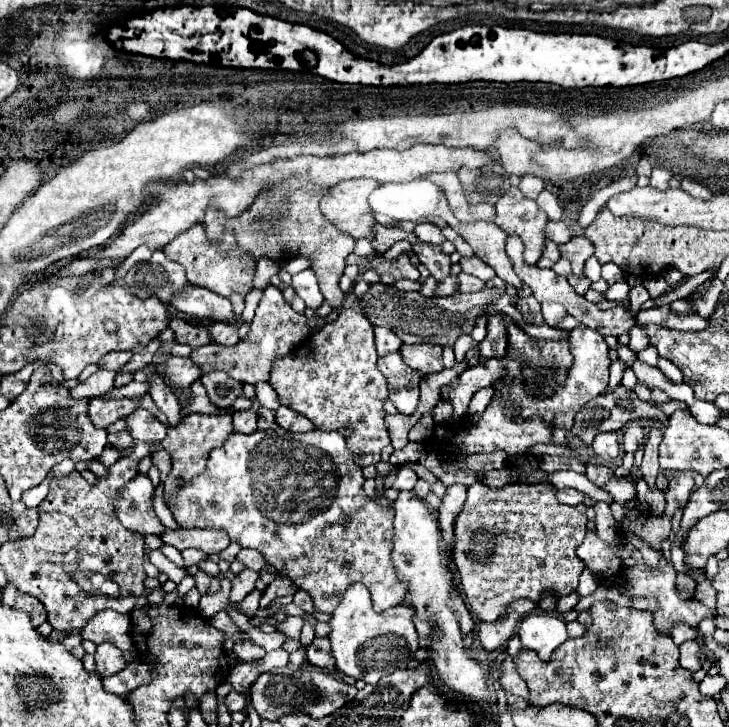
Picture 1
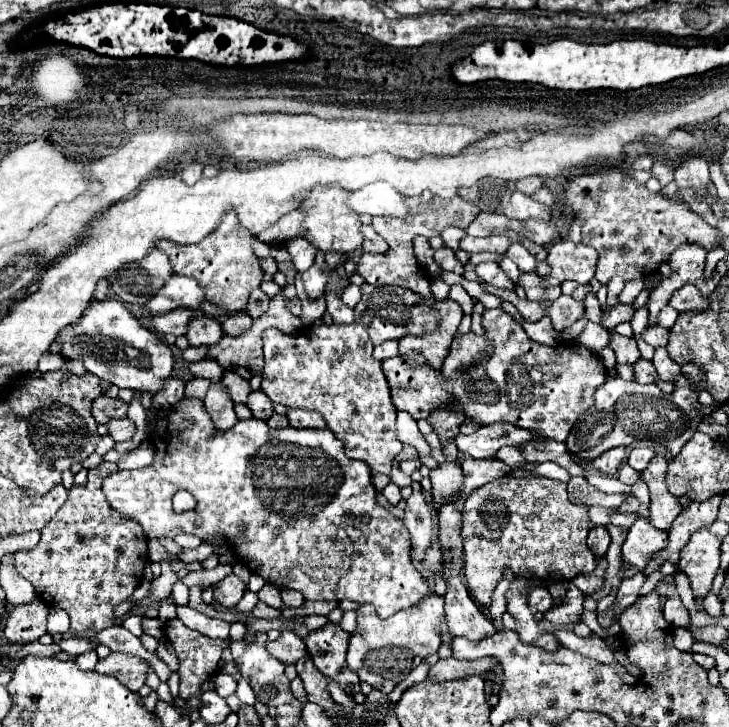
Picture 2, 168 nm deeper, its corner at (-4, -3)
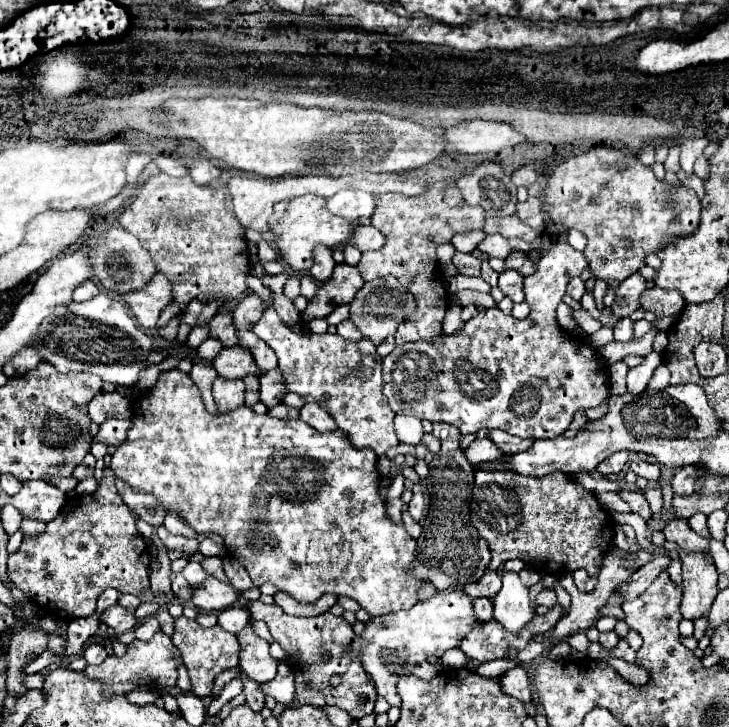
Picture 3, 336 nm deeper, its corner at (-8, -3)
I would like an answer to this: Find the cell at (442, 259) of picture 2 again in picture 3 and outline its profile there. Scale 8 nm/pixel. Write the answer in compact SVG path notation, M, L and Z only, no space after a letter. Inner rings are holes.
M456 252L452 262L454 262L454 266L458 268L460 274L464 274L464 276L480 276L480 260L474 258L472 254Z

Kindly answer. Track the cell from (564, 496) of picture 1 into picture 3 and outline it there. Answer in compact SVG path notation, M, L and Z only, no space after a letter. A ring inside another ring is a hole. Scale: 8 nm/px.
M620 490L618 496L632 508L632 512L640 514L644 520L652 518L650 506L648 506L648 502L646 502L646 498L644 498L642 492L638 492L638 490Z

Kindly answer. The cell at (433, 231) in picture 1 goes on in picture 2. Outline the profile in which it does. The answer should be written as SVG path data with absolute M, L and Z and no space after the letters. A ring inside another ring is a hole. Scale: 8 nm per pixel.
M448 228L448 230L442 232L444 244L446 244L448 248L452 248L452 250L458 250L458 248L460 248L460 240L462 240L464 236L466 236L466 232L460 230L460 228Z

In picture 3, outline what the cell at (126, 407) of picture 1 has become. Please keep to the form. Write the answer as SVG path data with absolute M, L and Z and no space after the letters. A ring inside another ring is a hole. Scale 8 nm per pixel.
M100 392L92 402L88 404L88 414L92 422L102 424L108 418L132 418L132 406L126 398L122 398L118 392Z

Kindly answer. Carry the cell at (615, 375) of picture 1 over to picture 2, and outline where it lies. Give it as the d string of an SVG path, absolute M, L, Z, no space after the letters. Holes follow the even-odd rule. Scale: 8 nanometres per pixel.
M614 332L610 336L608 346L614 350L618 364L634 364L640 358L640 350L638 350L634 338L626 338L626 336L620 336Z

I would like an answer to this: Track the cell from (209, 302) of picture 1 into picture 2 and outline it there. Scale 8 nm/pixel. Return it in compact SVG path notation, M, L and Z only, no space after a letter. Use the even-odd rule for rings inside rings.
M172 274L172 278L168 278L166 284L144 304L144 310L150 316L166 314L176 308L198 310L202 300L206 300L204 292L196 286L196 282L192 282L192 278Z

